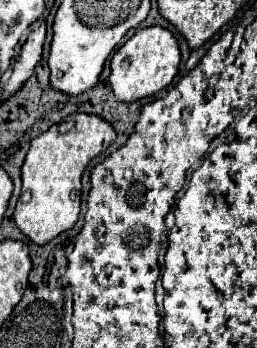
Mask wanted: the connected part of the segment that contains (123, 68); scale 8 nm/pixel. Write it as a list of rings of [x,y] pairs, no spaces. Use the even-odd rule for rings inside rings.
[[[149,26],[139,30],[133,38],[129,38],[111,58],[111,88],[117,100],[121,102],[135,102],[145,96],[157,94],[165,86],[171,84],[179,70],[181,54],[177,46],[177,38],[161,28],[161,26]]]

